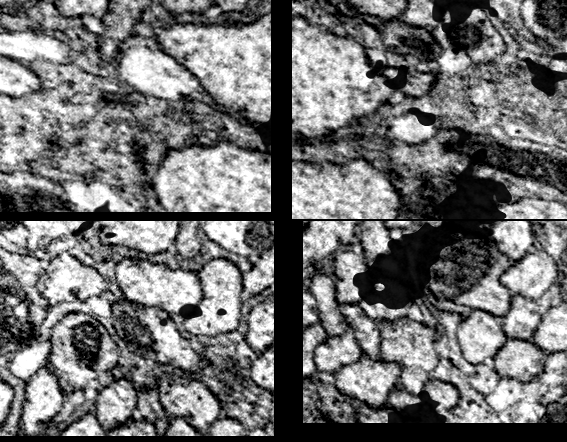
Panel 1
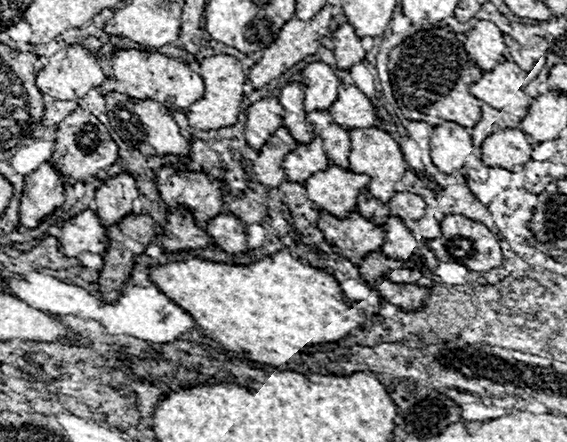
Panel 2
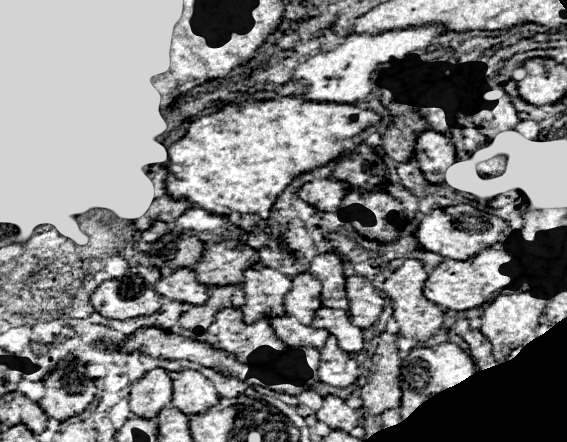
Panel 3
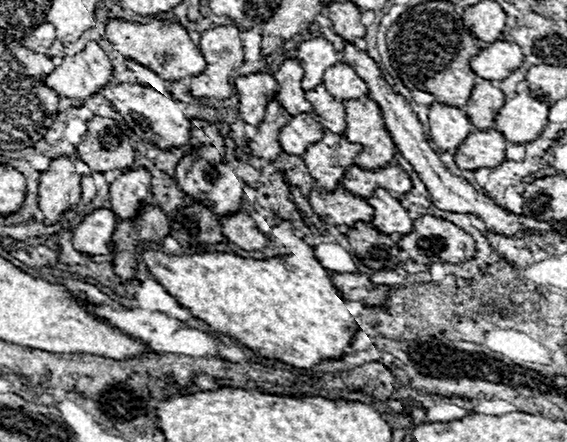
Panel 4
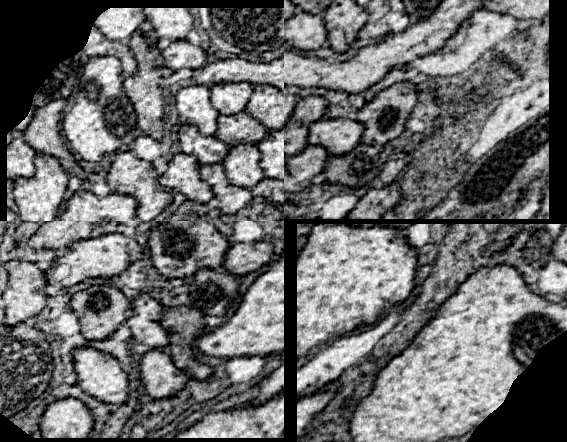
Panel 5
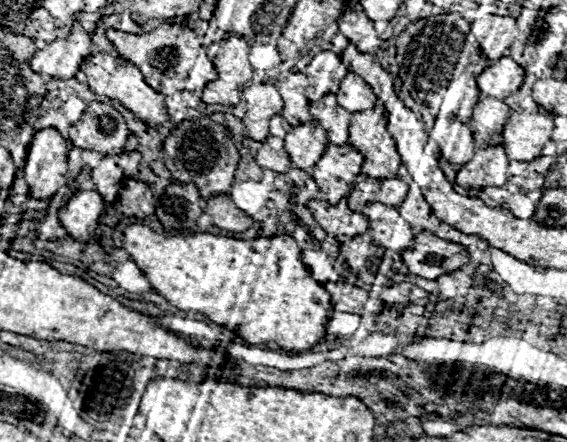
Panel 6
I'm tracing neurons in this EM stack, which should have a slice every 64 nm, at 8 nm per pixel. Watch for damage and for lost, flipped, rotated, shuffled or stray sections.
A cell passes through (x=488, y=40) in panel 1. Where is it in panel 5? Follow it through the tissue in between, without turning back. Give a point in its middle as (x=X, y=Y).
(x=384, y=117)

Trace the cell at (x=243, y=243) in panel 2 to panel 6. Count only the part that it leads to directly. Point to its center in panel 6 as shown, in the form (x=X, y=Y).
(x=222, y=209)

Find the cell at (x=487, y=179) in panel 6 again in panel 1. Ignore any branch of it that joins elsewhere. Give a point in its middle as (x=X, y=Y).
(x=518, y=359)

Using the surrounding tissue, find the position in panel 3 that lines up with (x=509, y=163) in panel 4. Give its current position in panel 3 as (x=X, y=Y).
(x=121, y=397)

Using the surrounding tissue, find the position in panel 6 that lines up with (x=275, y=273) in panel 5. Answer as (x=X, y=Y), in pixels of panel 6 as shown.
(x=233, y=248)

